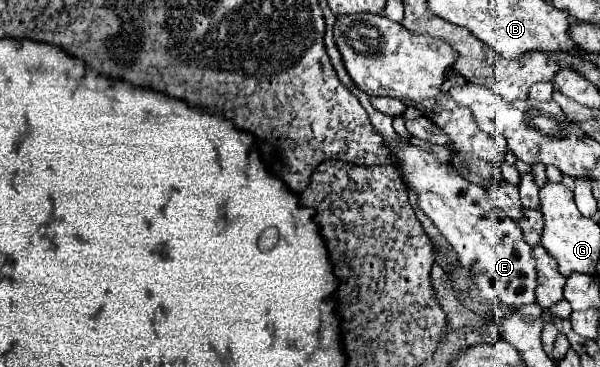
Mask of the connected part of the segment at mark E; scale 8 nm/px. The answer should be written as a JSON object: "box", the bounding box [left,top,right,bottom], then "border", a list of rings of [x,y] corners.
{"box":[394,139,536,307],"border":[[[400,139],[400,153],[404,157],[404,163],[394,163],[396,169],[402,169],[402,177],[410,181],[414,191],[418,193],[420,207],[424,213],[434,221],[434,225],[440,229],[440,233],[448,239],[452,249],[458,255],[458,263],[472,271],[474,285],[482,297],[488,301],[498,299],[510,307],[522,307],[536,301],[536,259],[532,255],[532,247],[524,241],[522,229],[500,211],[500,207],[494,207],[494,203],[488,201],[488,195],[482,187],[468,183],[458,171],[454,171],[448,163],[438,163],[438,159],[424,149],[418,149],[410,145],[408,139]]]}

